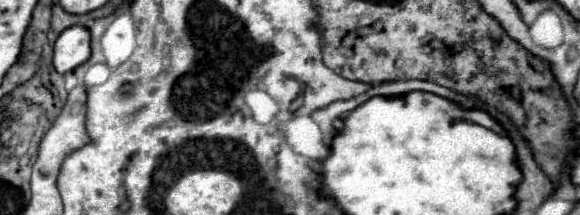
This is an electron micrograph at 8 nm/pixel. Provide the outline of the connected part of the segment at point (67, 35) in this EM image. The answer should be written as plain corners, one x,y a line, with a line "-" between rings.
75,25
65,29
55,41
53,65
59,73
69,73
91,57
91,35
87,27

